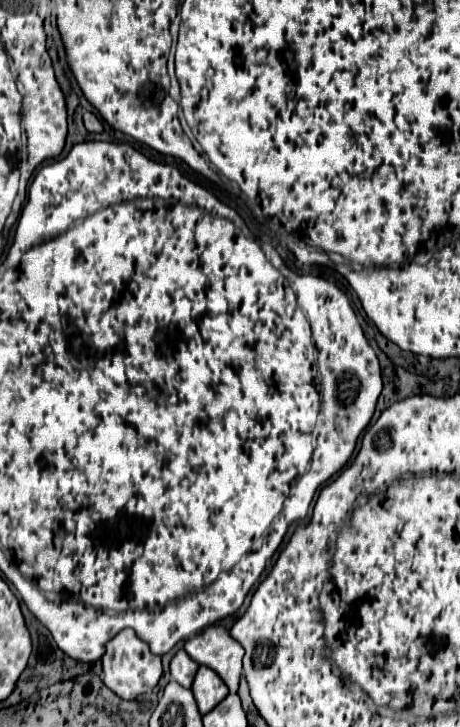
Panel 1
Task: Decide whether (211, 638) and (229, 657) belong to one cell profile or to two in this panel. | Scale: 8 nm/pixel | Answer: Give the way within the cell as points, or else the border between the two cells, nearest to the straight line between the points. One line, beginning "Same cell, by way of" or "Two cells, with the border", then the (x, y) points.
Same cell, by way of (224, 645)

